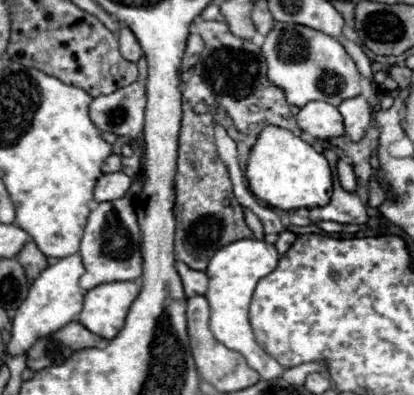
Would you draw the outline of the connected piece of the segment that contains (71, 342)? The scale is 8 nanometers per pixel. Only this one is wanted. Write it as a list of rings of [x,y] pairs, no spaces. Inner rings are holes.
[[[78,321],[68,323],[68,327],[60,329],[56,335],[50,335],[48,339],[38,339],[32,349],[28,351],[28,367],[38,371],[48,365],[62,363],[78,349],[84,347],[106,347],[108,341],[102,337],[92,335],[84,325]]]

